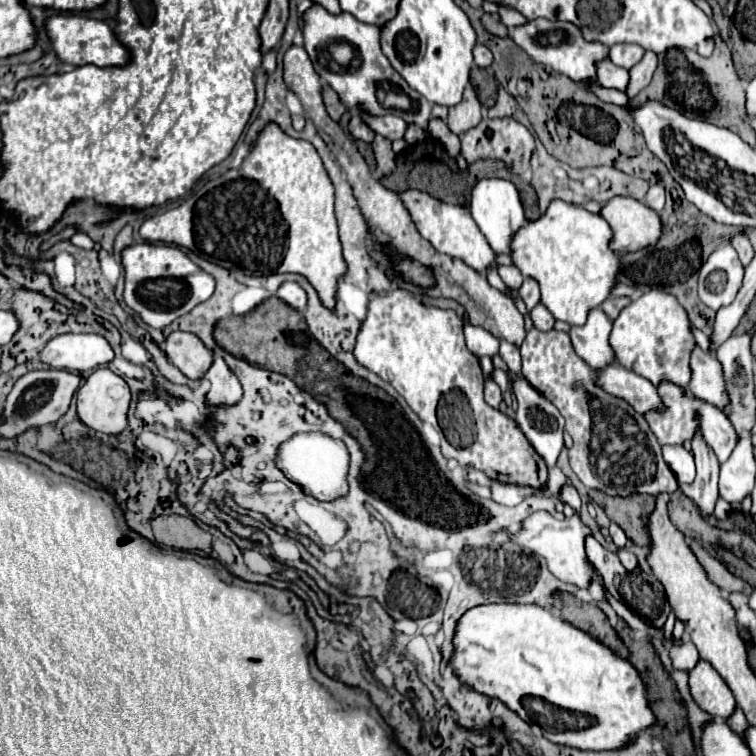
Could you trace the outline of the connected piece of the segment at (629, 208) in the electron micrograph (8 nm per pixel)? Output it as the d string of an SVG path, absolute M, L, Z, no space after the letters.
M612 197L600 209L600 215L612 229L612 251L622 255L654 245L660 239L660 215L642 201L630 197Z

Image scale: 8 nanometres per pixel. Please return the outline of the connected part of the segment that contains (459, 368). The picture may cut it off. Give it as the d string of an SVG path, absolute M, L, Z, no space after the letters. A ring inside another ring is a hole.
M396 289L392 295L374 295L368 309L368 317L362 323L354 349L358 363L388 381L424 423L442 431L442 455L446 459L456 459L460 467L472 465L494 481L542 491L548 479L544 459L532 449L514 419L484 401L484 375L478 357L472 355L464 343L462 319L453 310L422 305L406 289Z

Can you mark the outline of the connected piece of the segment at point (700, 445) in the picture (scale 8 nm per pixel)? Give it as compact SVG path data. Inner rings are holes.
M700 435L692 439L692 453L696 457L696 479L692 484L680 485L684 495L694 501L702 517L714 517L718 499L718 457L702 441Z

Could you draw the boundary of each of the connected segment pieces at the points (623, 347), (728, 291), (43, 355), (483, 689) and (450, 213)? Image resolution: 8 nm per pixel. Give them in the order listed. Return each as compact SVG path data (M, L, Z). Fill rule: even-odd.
M652 289L642 297L634 299L628 307L620 311L620 315L612 323L610 345L614 349L616 361L632 369L634 373L646 377L652 385L658 385L662 379L668 379L680 387L688 387L690 383L690 351L696 341L690 331L690 321L682 305L676 297Z
M730 243L720 245L702 265L698 277L698 295L710 309L730 305L742 285L744 267Z
M80 333L80 335L60 335L48 341L40 351L40 361L52 369L70 369L88 373L98 365L106 365L114 359L114 351L102 335Z
M486 603L468 609L456 623L452 639L454 655L448 661L460 683L472 691L482 693L490 699L500 699L508 709L518 713L526 723L534 723L524 707L524 699L540 699L560 711L570 713L568 725L554 723L544 727L544 737L552 743L588 749L588 751L610 751L628 745L640 731L654 725L654 715L644 697L644 683L632 663L612 653L606 645L592 639L584 631L556 617L552 611L540 605L518 605L518 603Z
M418 189L402 191L402 193L398 193L398 197L404 203L404 207L408 209L408 213L410 213L410 217L412 217L418 233L426 241L430 241L434 249L438 249L440 253L446 253L450 257L456 257L456 259L466 261L466 265L470 265L478 273L486 273L486 267L488 265L494 265L496 267L494 251L488 245L488 241L484 239L484 235L478 231L478 227L472 221L470 211L466 207L446 205L446 203L434 199L432 195L424 193L424 191L418 191Z

